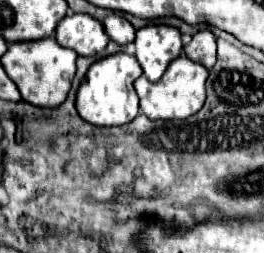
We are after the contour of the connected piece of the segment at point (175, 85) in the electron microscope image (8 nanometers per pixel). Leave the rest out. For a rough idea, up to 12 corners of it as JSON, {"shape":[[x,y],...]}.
{"shape":[[184,54],[160,82],[134,90],[150,120],[192,116],[204,104],[208,70]]}

